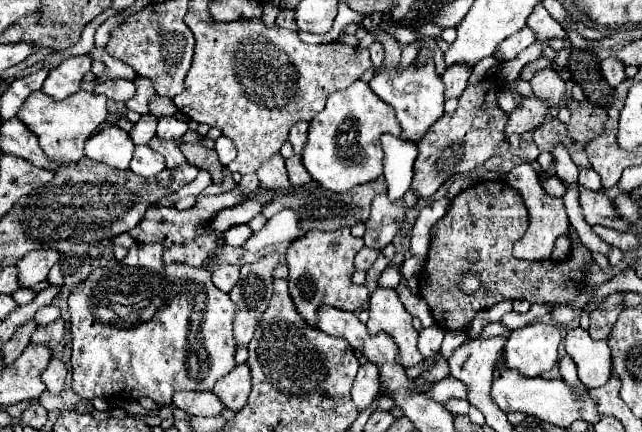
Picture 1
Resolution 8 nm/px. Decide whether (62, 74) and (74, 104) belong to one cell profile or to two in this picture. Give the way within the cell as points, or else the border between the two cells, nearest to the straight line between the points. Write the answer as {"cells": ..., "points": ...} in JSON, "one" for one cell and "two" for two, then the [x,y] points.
{"cells":"two","points":[[42,90],[43,93],[50,95],[53,99],[62,101],[81,88]]}

